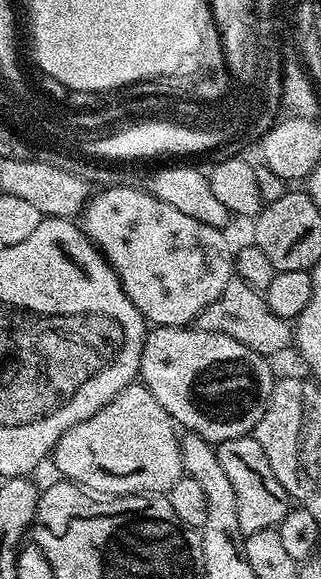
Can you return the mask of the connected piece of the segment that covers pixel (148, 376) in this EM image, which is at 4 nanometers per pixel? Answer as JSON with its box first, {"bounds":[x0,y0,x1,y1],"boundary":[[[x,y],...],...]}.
{"bounds":[138,326,274,445],"boundary":[[[153,326],[144,336],[138,379],[150,389],[150,393],[154,393],[154,401],[158,401],[158,405],[162,405],[185,432],[200,435],[215,445],[255,432],[258,421],[262,421],[262,413],[266,413],[274,382],[272,367],[268,363],[271,362],[265,356],[222,333]]]}

